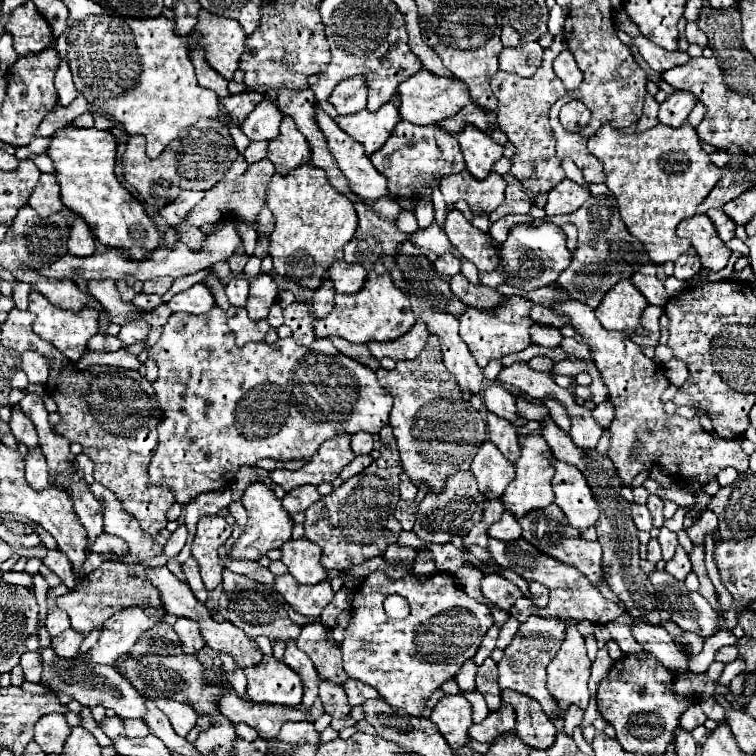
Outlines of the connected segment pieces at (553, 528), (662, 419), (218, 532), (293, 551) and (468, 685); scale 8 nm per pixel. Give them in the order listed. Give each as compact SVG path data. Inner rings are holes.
M551 503L545 509L537 509L537 511L529 513L529 515L525 515L525 517L521 517L519 525L523 529L523 539L525 541L529 541L541 553L545 553L545 555L549 555L549 557L553 557L553 559L557 559L557 561L561 561L565 565L577 567L589 579L589 583L601 591L601 595L605 599L619 601L617 595L601 581L601 545L597 541L585 541L581 537L581 531L569 525L567 517L561 513L561 509L555 503Z
M575 299L555 303L553 311L561 317L567 317L567 323L583 337L583 343L589 347L593 363L597 365L603 383L611 393L611 403L615 405L615 419L609 425L611 439L607 457L615 463L625 487L631 487L635 475L647 465L659 465L671 475L677 471L679 477L687 481L695 477L701 481L701 485L713 481L723 467L735 467L739 473L749 469L749 457L743 453L739 441L715 439L711 433L699 427L699 417L685 419L681 415L669 417L665 413L661 393L670 385L665 371L659 363L645 357L627 333L607 331L597 321L593 309Z
M205 515L197 523L197 533L191 545L191 555L199 563L201 577L205 587L211 591L221 583L221 559L217 555L217 549L221 543L225 543L231 535L231 525L219 515Z
M287 541L281 547L281 561L287 565L289 573L303 585L317 585L327 579L327 569L321 565L321 547L305 541Z
M471 659L461 665L461 669L455 675L455 681L457 681L461 693L475 691L475 673L477 673L477 665L473 665Z

